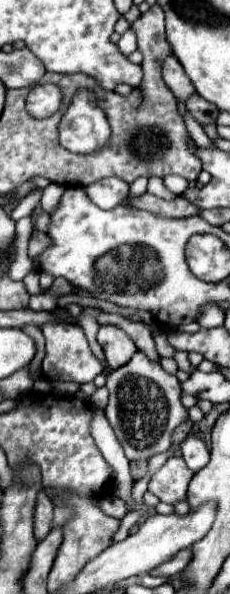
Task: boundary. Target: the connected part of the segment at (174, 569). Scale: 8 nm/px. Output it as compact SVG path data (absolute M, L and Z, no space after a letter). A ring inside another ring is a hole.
M182 549L178 551L172 559L164 561L162 565L154 567L152 571L148 571L148 575L158 575L158 577L172 577L176 573L180 573L184 567L186 567L186 561L190 561L190 549Z

